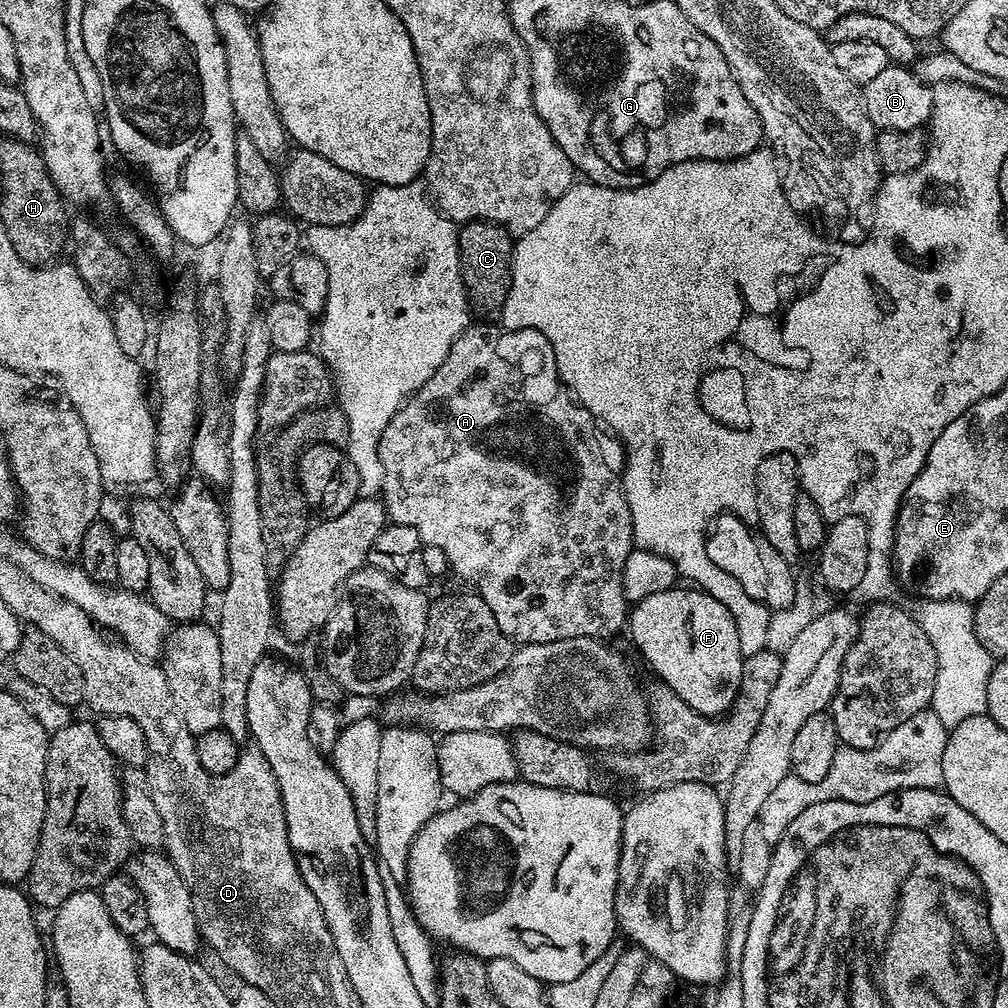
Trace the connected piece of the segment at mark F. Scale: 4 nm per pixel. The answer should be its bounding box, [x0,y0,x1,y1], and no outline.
[626,586,746,718]

